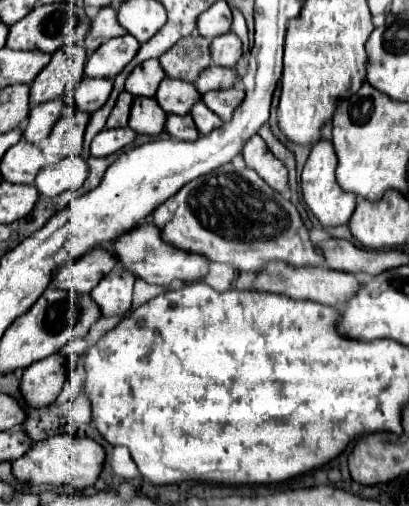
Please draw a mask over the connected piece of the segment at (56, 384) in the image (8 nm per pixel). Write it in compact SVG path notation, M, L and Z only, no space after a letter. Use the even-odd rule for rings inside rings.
M52 354L32 366L28 366L20 380L20 394L30 408L44 408L54 404L56 396L68 378L68 372L78 364L80 354L60 356Z

